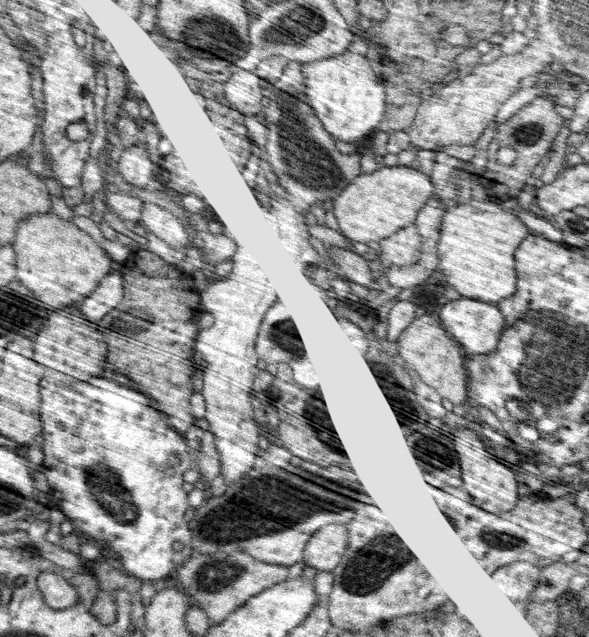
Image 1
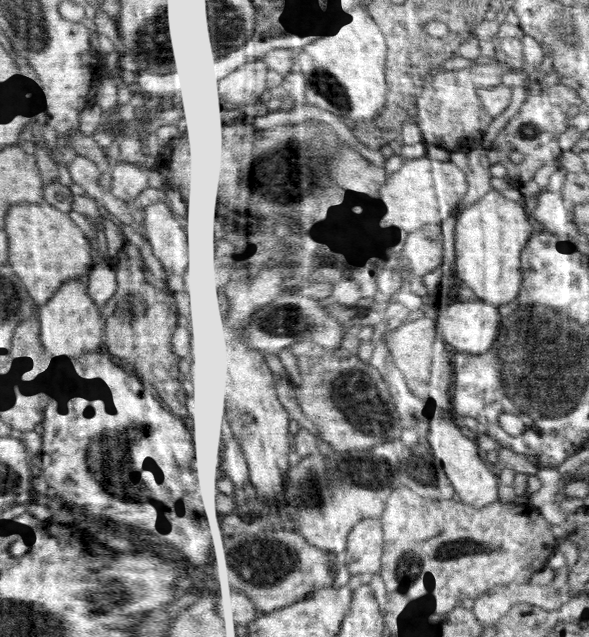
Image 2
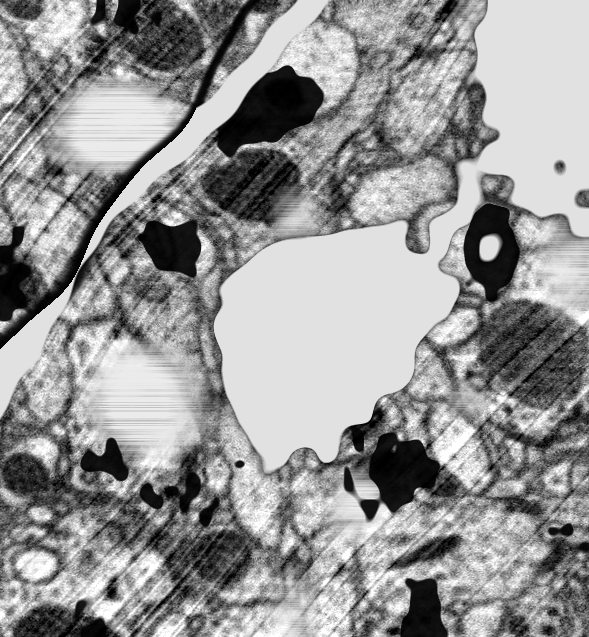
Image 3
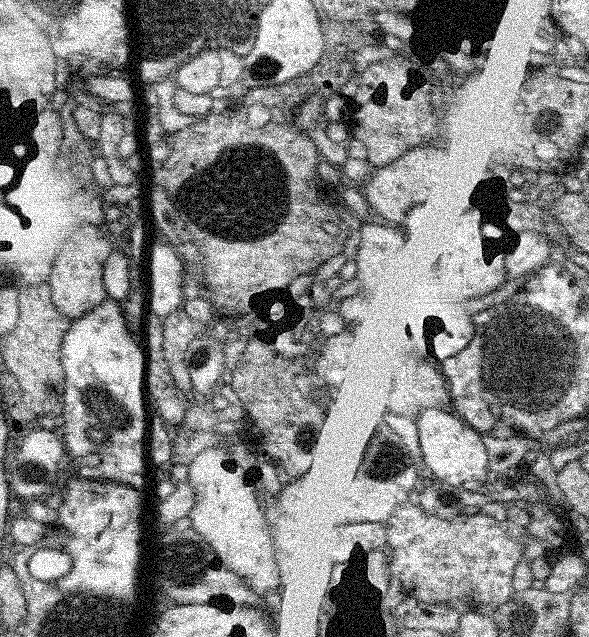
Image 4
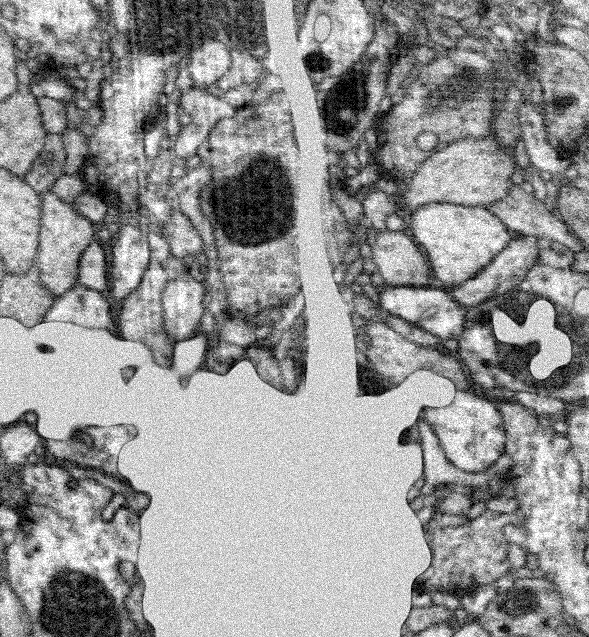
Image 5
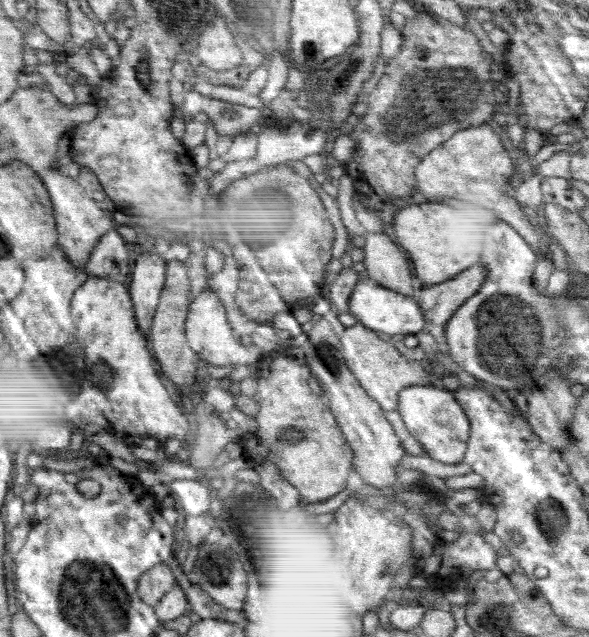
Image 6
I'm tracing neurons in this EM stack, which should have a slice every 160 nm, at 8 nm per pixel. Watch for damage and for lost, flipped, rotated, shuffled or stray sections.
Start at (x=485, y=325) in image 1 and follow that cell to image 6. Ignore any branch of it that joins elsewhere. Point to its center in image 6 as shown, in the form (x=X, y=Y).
(x=381, y=310)

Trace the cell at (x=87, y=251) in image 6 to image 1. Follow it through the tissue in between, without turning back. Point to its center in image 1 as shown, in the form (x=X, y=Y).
(x=69, y=347)

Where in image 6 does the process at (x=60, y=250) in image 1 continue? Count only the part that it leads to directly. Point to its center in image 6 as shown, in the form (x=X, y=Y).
(x=14, y=191)

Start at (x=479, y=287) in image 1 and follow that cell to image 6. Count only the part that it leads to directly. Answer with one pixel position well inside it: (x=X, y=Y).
(x=443, y=242)

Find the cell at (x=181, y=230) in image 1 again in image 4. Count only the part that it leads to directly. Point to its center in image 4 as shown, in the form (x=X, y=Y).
(x=159, y=289)

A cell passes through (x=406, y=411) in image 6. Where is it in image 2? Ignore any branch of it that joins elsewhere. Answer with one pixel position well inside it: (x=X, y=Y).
(x=465, y=470)

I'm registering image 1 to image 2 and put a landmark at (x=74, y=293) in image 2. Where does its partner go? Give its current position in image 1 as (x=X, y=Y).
(x=75, y=297)

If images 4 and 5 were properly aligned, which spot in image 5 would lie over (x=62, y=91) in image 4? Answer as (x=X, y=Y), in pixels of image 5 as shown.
(x=30, y=94)

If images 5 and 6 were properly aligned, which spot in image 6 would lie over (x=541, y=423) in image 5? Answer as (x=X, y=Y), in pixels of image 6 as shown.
(x=512, y=426)

